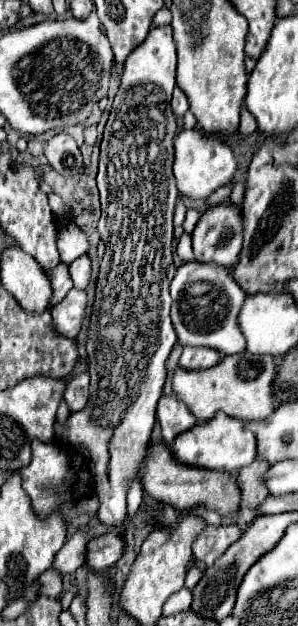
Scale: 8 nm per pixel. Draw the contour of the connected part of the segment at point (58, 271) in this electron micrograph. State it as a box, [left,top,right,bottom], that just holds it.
[46,264,74,306]

